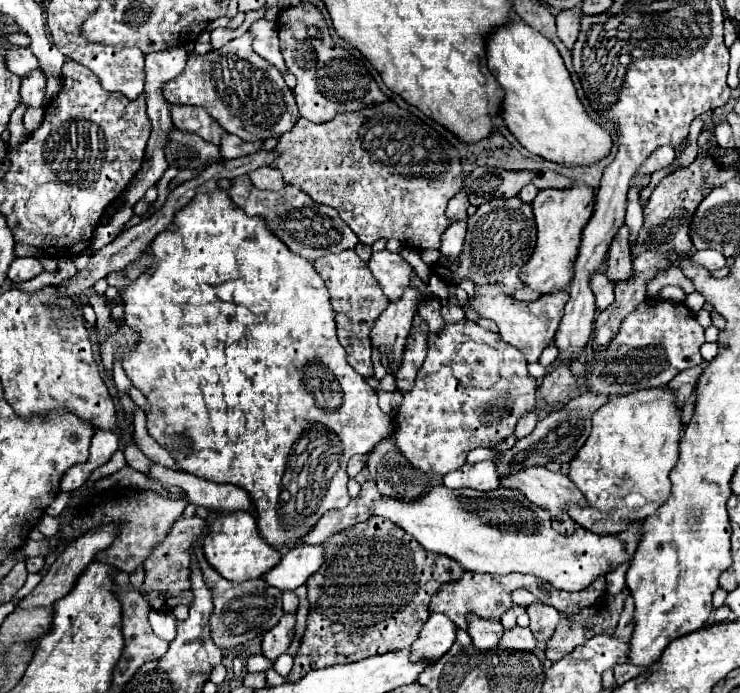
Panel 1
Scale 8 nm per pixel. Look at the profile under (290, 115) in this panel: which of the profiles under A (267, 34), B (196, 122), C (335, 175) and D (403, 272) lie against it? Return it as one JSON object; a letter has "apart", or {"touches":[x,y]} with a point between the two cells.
{"A":{"touches":[261,56]},"B":{"touches":[207,113]},"C":{"touches":[290,129]},"D":"apart"}

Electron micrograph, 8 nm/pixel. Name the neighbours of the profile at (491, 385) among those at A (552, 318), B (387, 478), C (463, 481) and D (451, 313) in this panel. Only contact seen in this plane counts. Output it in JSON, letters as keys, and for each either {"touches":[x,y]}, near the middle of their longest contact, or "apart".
{"A":{"touches":[514,346]},"B":{"touches":[408,459]},"C":{"touches":[453,470]},"D":{"touches":[455,322]}}

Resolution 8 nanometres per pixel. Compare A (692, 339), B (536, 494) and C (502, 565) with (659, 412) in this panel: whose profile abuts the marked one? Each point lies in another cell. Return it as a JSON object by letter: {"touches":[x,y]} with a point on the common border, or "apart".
{"A":{"touches":[638,390]},"B":{"touches":[579,491]},"C":{"touches":[595,532]}}

